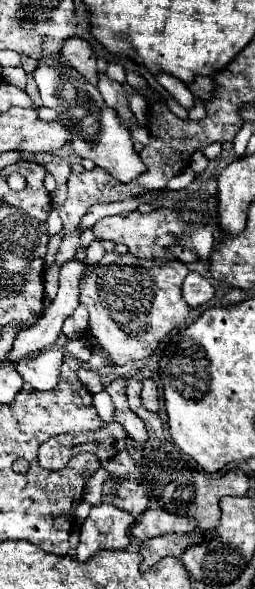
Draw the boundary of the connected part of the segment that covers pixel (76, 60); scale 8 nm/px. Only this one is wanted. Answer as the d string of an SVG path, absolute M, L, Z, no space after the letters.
M72 36L64 40L62 46L62 56L70 62L72 68L76 68L80 74L84 74L84 78L88 78L88 82L96 84L96 58L94 58L94 50L90 46L88 40Z

